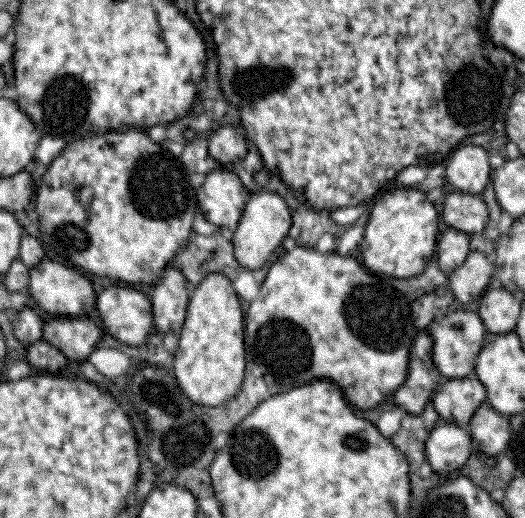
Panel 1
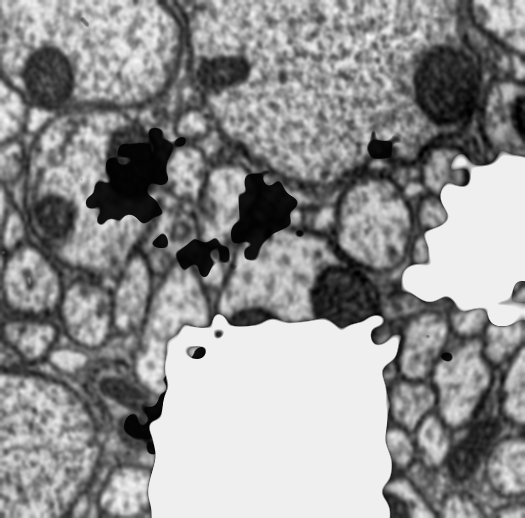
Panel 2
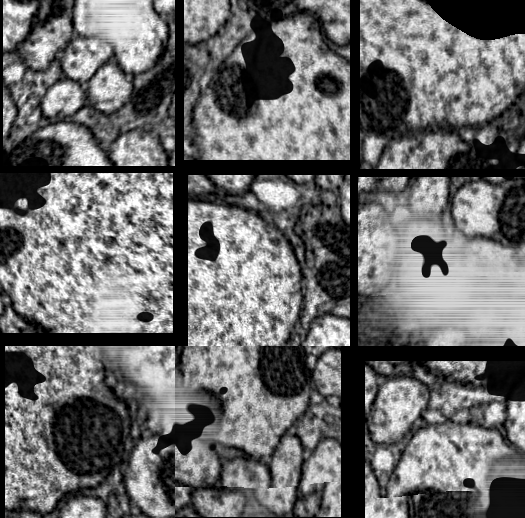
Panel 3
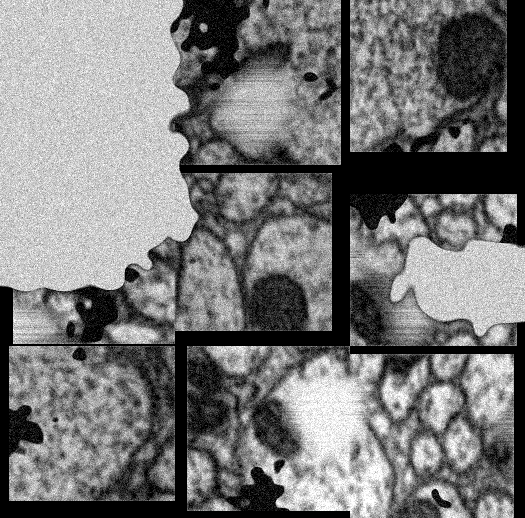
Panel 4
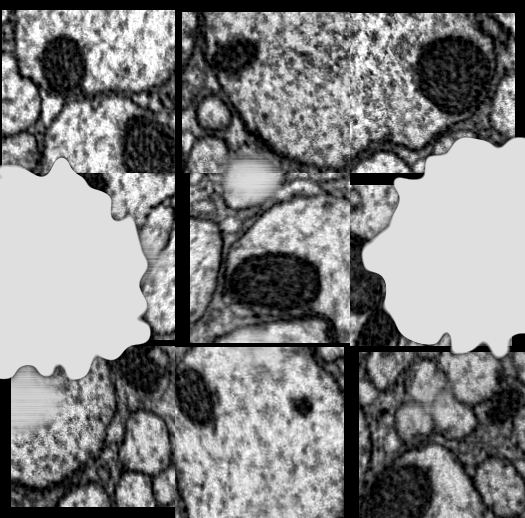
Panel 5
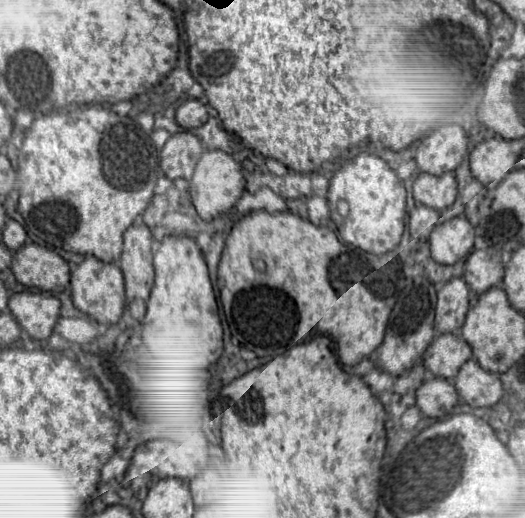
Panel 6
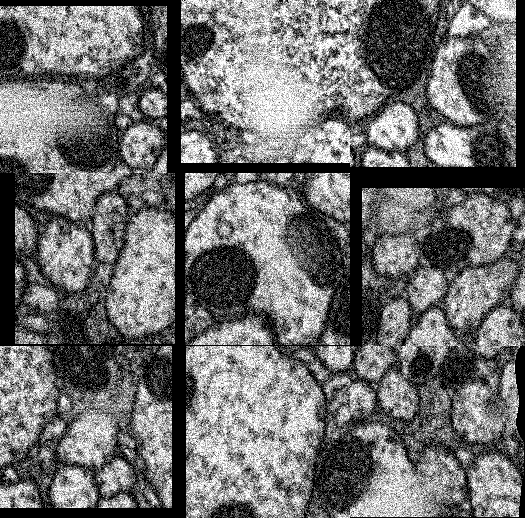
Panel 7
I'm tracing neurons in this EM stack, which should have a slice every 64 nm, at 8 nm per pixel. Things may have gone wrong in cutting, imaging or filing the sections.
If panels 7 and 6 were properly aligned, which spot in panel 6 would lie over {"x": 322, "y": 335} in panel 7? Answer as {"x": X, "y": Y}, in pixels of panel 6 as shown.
{"x": 380, "y": 342}

